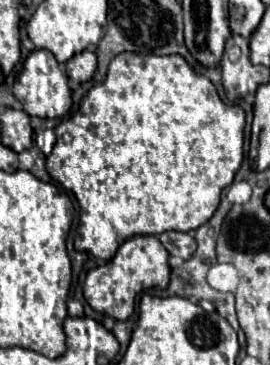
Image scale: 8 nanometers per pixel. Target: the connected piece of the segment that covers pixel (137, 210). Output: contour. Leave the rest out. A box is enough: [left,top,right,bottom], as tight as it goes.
[46,53,244,261]

